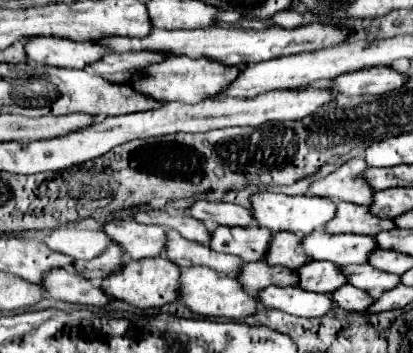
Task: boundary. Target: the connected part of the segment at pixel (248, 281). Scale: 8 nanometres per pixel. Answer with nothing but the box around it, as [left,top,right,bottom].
[236,262,298,296]

